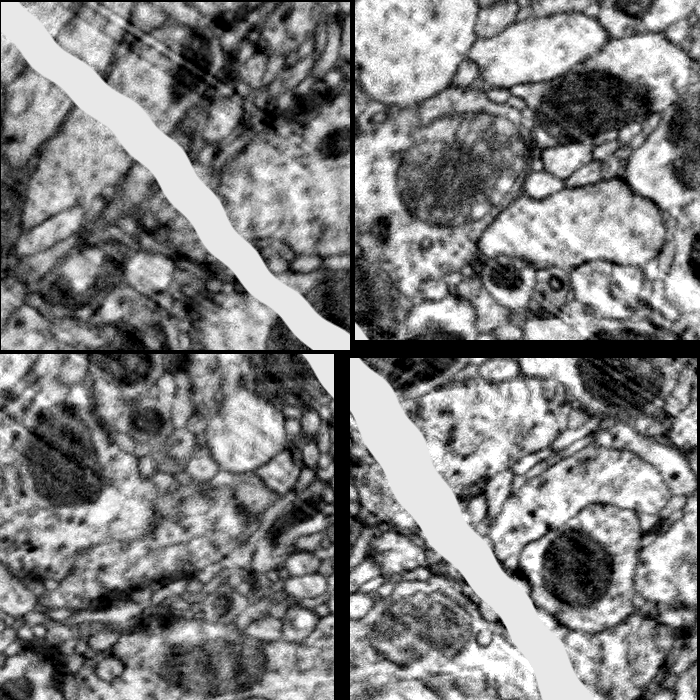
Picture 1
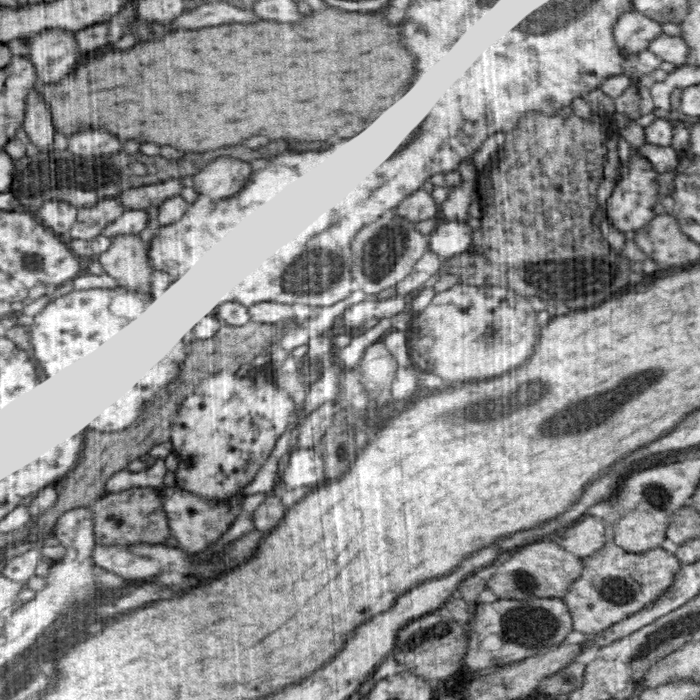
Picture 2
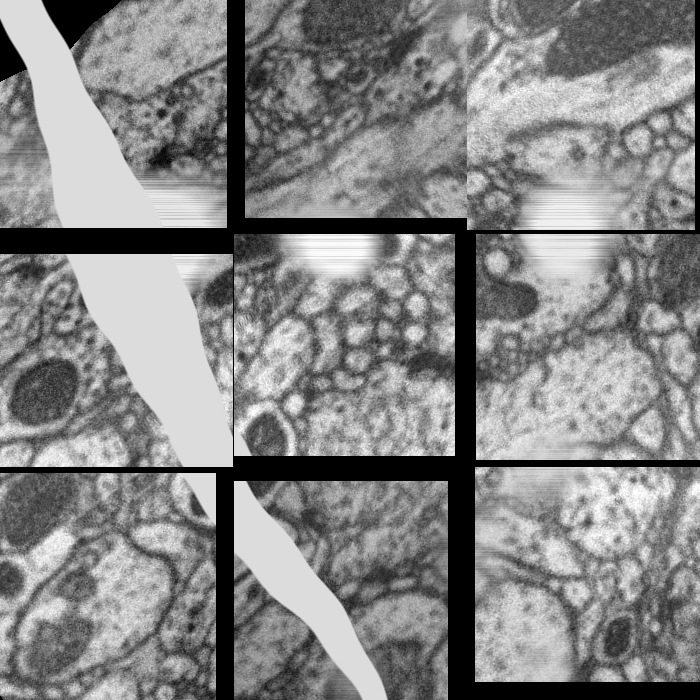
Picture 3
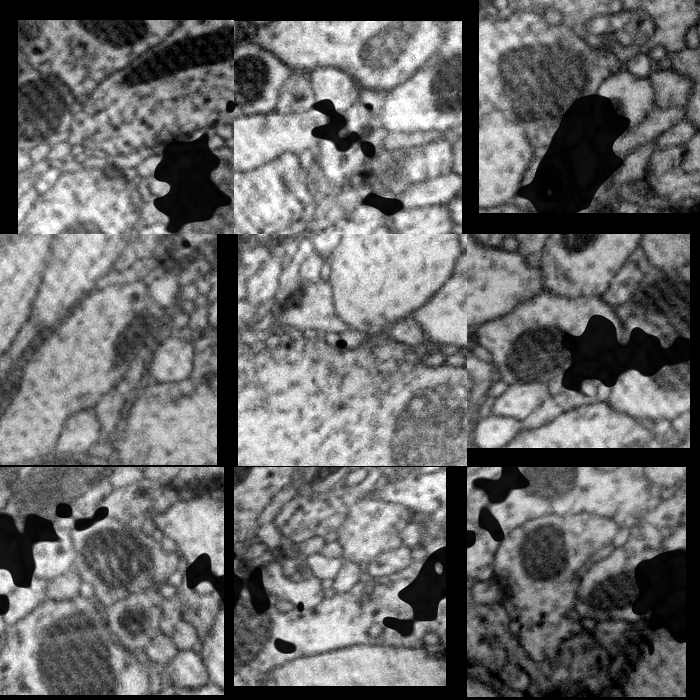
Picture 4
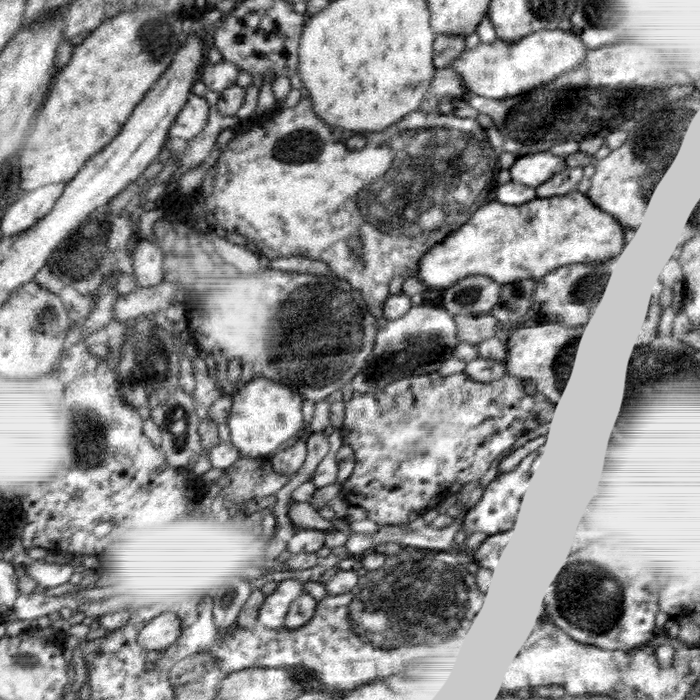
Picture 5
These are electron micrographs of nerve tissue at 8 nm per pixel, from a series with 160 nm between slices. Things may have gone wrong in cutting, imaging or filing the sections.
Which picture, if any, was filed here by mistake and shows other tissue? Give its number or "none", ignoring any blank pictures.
2

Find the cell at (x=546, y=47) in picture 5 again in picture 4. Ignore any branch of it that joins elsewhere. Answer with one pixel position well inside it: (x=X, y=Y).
(x=471, y=283)

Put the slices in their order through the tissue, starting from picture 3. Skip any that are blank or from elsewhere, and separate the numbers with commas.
3, 4, 1, 5

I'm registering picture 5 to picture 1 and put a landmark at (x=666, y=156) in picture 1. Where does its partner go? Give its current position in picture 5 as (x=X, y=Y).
(x=630, y=166)

